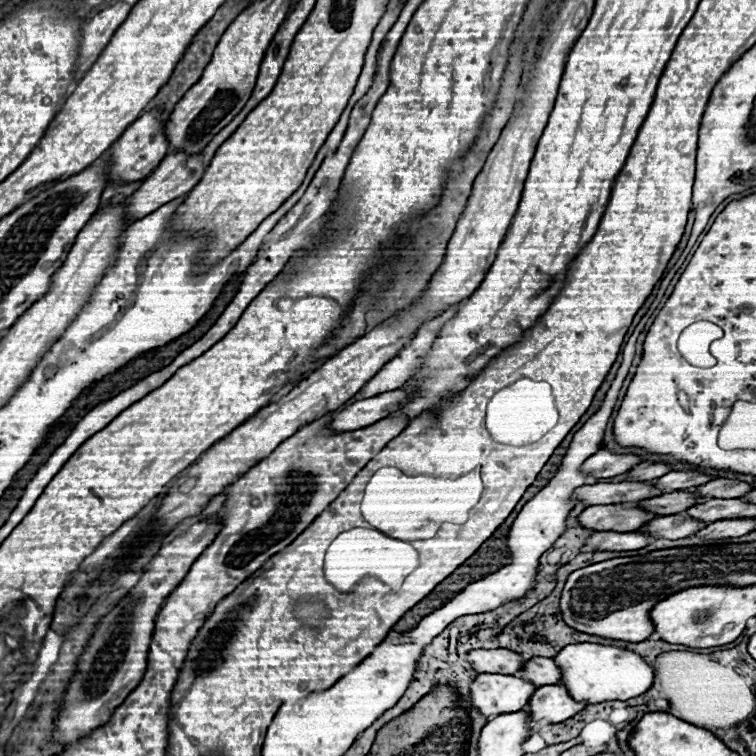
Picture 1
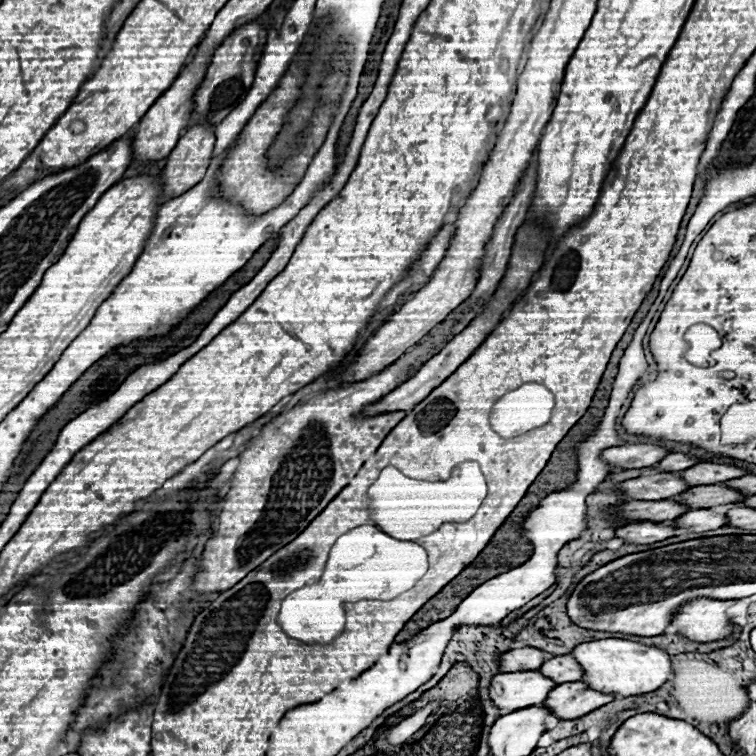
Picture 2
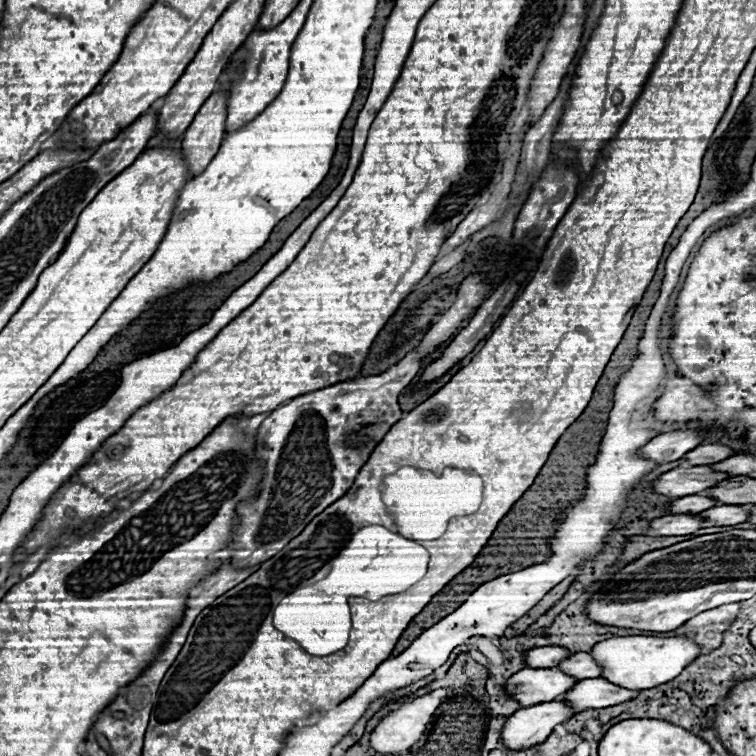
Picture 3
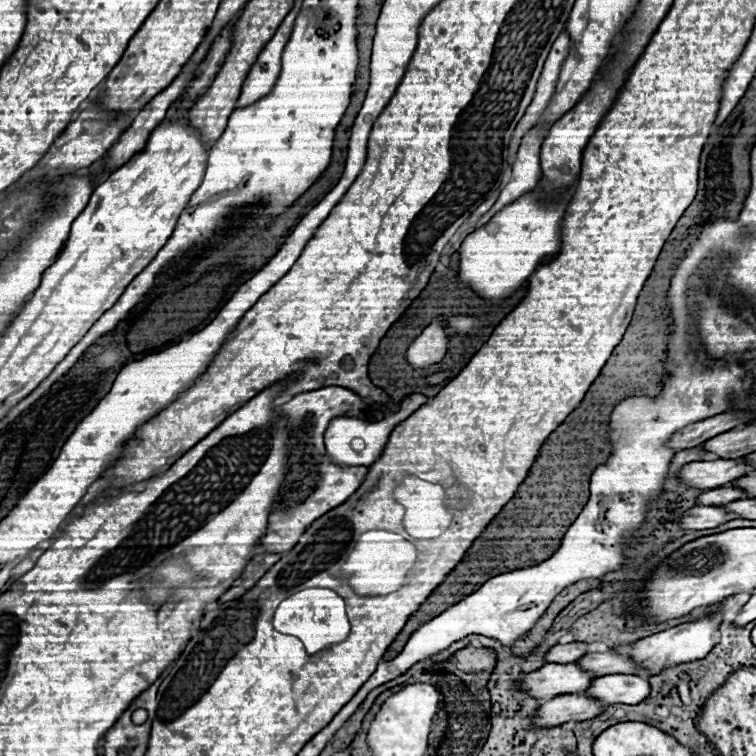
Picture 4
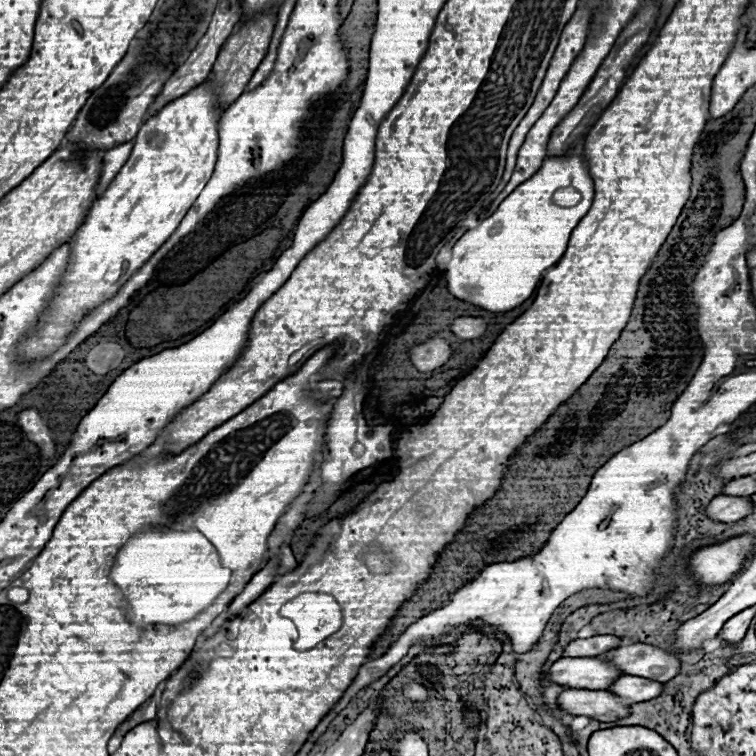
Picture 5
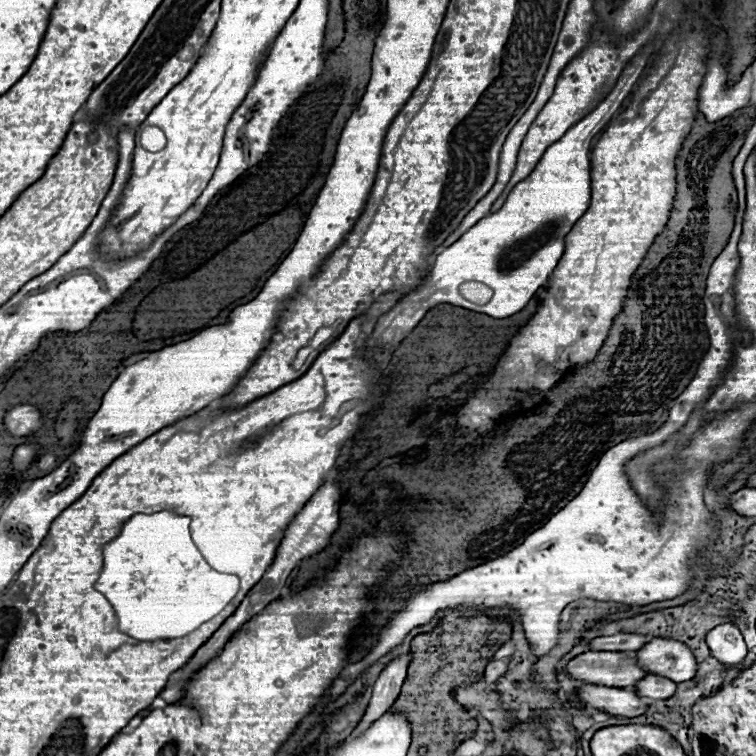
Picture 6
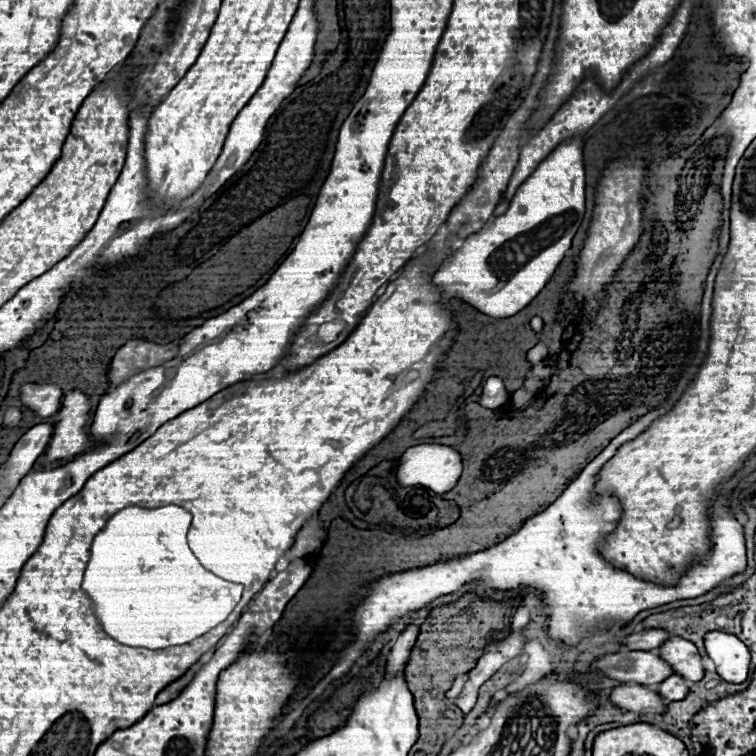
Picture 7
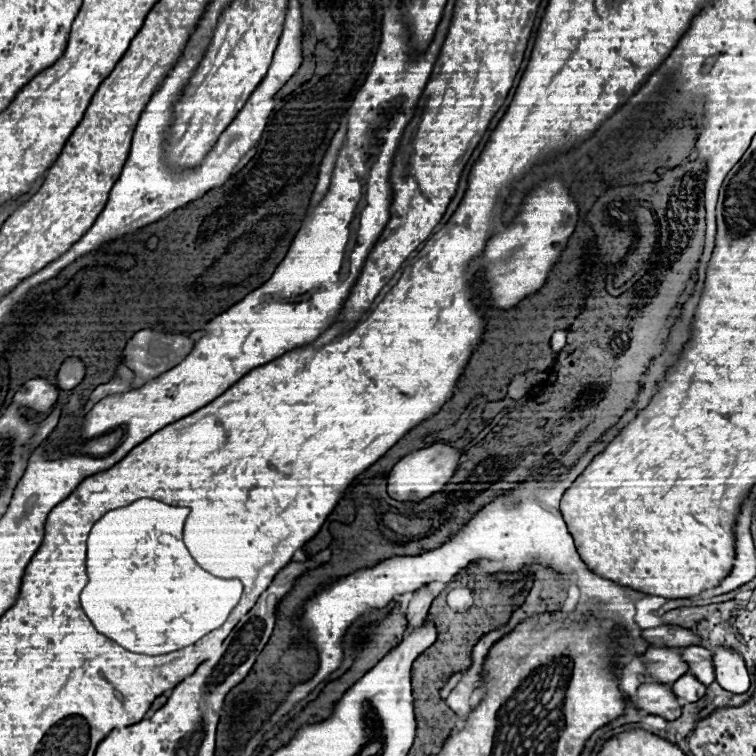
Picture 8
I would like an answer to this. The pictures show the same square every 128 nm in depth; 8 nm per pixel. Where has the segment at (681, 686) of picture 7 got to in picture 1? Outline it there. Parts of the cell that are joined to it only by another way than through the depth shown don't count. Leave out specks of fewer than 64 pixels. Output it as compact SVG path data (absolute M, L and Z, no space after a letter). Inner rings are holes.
M550 684L550 686L540 686L534 692L534 698L528 702L528 710L532 714L532 720L542 720L548 718L552 724L564 722L572 718L572 714L578 714L588 706L586 702L576 702L570 698L568 690L560 684Z

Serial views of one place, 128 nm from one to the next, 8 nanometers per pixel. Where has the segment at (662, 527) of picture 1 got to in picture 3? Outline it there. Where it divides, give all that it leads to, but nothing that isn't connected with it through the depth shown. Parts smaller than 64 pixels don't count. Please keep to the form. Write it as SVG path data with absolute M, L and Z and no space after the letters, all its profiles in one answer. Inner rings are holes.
M732 504L714 506L712 510L706 510L702 514L704 514L704 518L714 520L718 526L730 526L730 524L740 524L740 522L748 520L746 506L732 506Z

